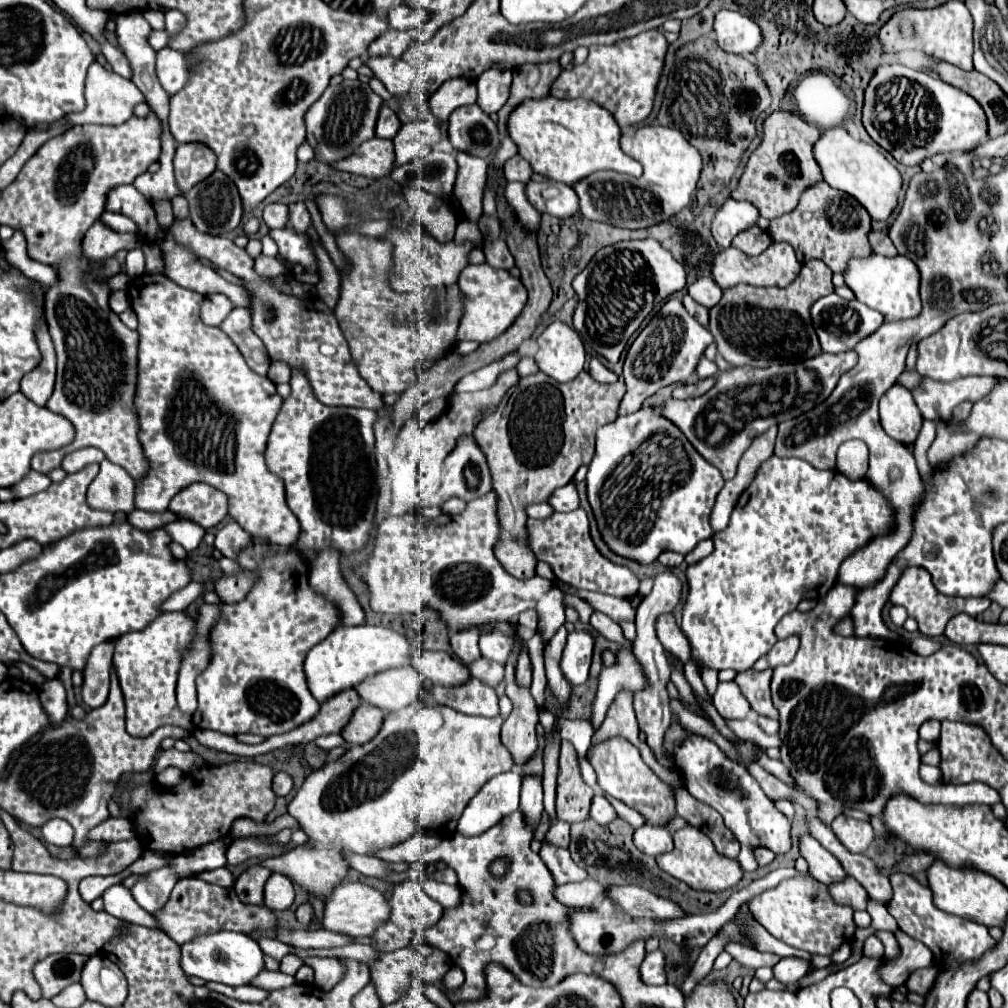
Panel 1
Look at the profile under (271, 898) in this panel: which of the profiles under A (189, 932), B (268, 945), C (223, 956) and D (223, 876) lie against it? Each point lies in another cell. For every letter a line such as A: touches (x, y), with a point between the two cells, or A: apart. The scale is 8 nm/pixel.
A: touches (269, 907)
B: apart
C: apart
D: apart

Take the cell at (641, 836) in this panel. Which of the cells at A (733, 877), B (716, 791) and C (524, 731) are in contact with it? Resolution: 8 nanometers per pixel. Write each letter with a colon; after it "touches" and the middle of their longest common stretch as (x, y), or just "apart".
A: touches (673, 846)
B: apart
C: apart

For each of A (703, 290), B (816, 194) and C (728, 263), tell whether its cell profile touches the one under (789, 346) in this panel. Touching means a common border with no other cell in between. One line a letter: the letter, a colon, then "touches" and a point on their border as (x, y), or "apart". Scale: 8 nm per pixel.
A: touches (719, 301)
B: touches (820, 261)
C: touches (766, 286)

